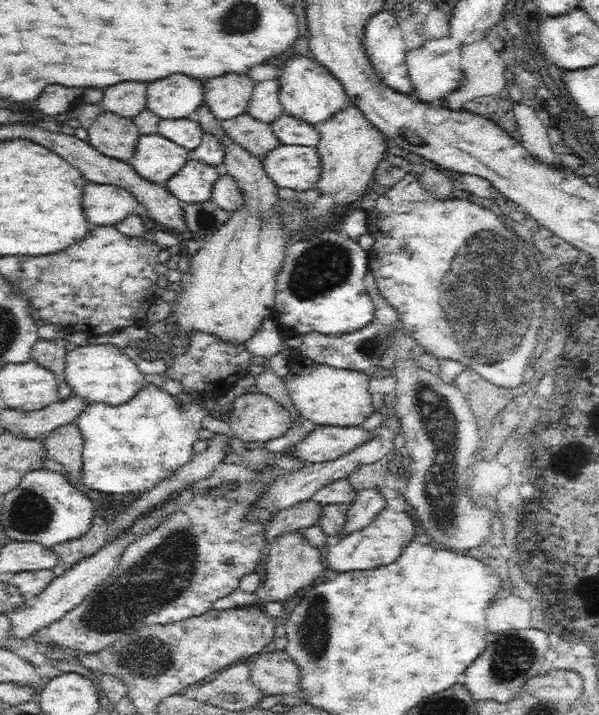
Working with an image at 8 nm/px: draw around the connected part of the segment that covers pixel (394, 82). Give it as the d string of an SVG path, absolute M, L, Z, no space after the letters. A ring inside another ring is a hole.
M377 11L365 26L365 51L386 86L400 93L415 91L405 64L406 45L395 14Z

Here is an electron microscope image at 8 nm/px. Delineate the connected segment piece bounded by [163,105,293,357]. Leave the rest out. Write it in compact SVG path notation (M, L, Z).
M201 105L193 116L198 122L202 132L215 136L224 145L224 160L222 170L234 177L238 188L241 190L243 205L230 213L230 218L225 224L216 228L212 233L204 237L204 245L191 255L191 263L186 272L180 278L181 291L176 294L176 300L172 303L172 312L175 312L176 321L170 326L163 340L169 345L168 356L184 354L187 347L187 334L190 331L204 331L212 333L222 341L230 343L246 343L257 332L257 328L264 321L266 315L272 315L275 303L276 278L292 237L281 218L278 208L278 187L266 174L263 167L263 159L253 156L242 146L235 144L230 135L220 125L220 120L210 113L208 106Z

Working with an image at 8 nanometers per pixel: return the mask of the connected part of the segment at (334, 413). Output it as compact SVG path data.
M285 346L280 352L287 360L287 375L283 377L298 412L316 425L358 426L371 415L373 401L369 390L370 377L358 370L334 368L317 364L302 355L297 348Z

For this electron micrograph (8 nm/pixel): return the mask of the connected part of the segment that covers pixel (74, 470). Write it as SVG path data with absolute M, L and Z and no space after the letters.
M76 423L60 426L44 438L47 457L62 464L71 475L80 475L82 470L83 444Z

